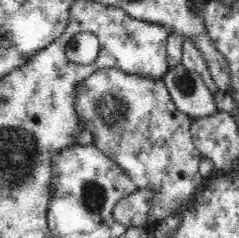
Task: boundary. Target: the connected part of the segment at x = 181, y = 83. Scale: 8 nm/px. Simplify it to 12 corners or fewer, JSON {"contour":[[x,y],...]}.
{"contour":[[179,65],[162,80],[177,109],[192,119],[219,111],[198,73]]}

